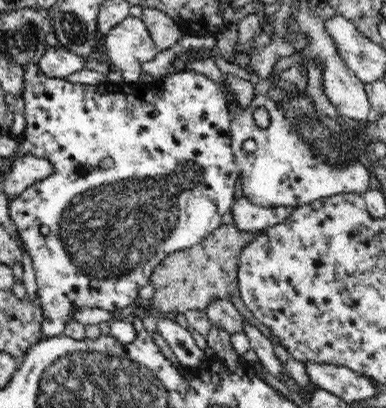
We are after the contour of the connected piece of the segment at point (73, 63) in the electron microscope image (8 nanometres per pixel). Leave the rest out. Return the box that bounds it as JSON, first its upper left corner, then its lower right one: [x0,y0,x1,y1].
[39,45,86,80]

